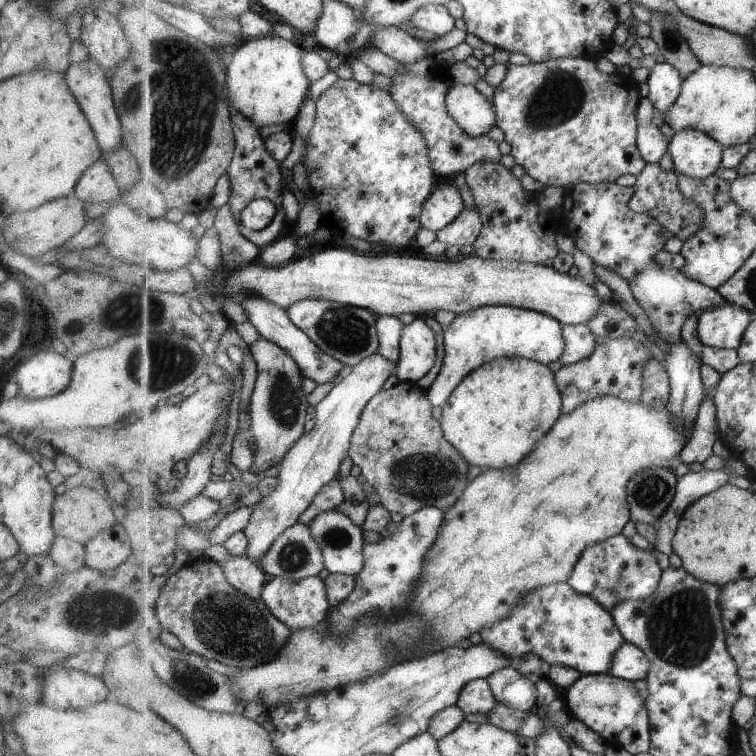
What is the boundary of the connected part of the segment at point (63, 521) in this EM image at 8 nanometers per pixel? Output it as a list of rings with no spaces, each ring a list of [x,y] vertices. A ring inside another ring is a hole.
[[[86,487],[66,489],[60,496],[55,496],[51,504],[51,527],[55,537],[65,537],[85,545],[93,536],[112,526],[118,517],[111,512],[111,506],[105,500],[104,492],[97,492]]]

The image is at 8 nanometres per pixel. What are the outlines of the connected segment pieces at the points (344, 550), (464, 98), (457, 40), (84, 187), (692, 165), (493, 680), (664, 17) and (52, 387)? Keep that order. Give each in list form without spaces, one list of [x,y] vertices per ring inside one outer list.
[[[330,510],[318,514],[309,524],[321,545],[330,573],[357,576],[365,566],[364,529],[349,516]]]
[[[457,83],[448,93],[446,106],[453,119],[473,137],[487,135],[497,126],[496,110],[473,85]]]
[[[394,25],[384,27],[373,39],[371,45],[380,49],[384,54],[405,64],[423,61],[429,56],[438,55],[465,43],[467,32],[454,29],[443,37],[437,37],[433,42],[424,42],[410,36],[407,31],[400,30]]]
[[[100,157],[82,174],[74,187],[74,197],[83,203],[110,203],[119,200],[121,192],[115,180]]]
[[[695,128],[677,131],[669,147],[676,171],[699,179],[708,179],[717,172],[725,150],[713,136]]]
[[[515,665],[496,670],[488,679],[498,703],[522,711],[529,711],[537,704],[536,682],[521,674]]]
[[[653,10],[652,14],[649,24],[651,37],[657,42],[659,52],[666,63],[673,64],[679,70],[683,80],[689,78],[702,66],[697,54],[691,50],[669,10]]]
[[[53,350],[37,352],[15,370],[13,379],[18,385],[18,395],[43,399],[62,392],[70,382],[72,361]]]

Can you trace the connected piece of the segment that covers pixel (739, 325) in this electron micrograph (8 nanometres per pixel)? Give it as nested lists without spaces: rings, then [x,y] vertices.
[[[727,301],[722,306],[703,311],[698,324],[698,338],[706,347],[739,349],[754,319],[747,308]]]

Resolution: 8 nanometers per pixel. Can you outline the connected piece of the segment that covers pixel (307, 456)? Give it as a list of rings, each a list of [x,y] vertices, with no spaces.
[[[379,351],[375,352],[351,368],[349,373],[345,373],[312,410],[316,425],[301,436],[281,463],[276,473],[279,484],[275,490],[255,504],[253,514],[244,528],[248,538],[245,556],[258,563],[269,552],[277,537],[299,521],[300,514],[310,505],[321,486],[336,479],[343,458],[349,458],[352,435],[358,428],[362,413],[373,396],[382,390],[387,378],[395,373],[397,366],[397,363],[381,355]]]

